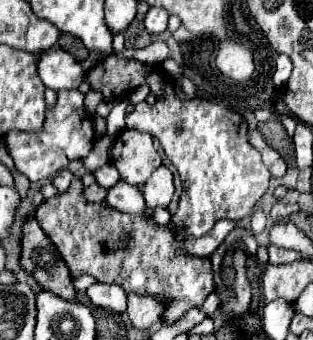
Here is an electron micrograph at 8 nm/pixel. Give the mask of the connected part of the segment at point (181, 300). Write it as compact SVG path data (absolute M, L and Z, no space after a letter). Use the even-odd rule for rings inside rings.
M73 178L71 190L45 200L35 212L35 218L39 220L39 224L43 226L43 230L51 238L51 242L57 246L57 250L63 256L65 264L69 266L69 272L73 278L77 278L81 274L89 274L99 282L119 284L125 288L125 292L155 296L159 300L163 300L163 304L165 304L163 322L167 322L167 324L177 322L191 308L197 308L205 302L205 298L213 292L213 270L211 270L209 258L193 256L193 254L187 254L185 250L177 248L173 230L169 226L159 226L151 214L143 212L143 214L129 216L129 214L113 210L105 204L91 204L81 196L81 188L83 188L81 178ZM123 238L127 238L127 250L121 250L115 254L111 254L111 252L103 254L103 244L109 244L115 240L121 242Z

